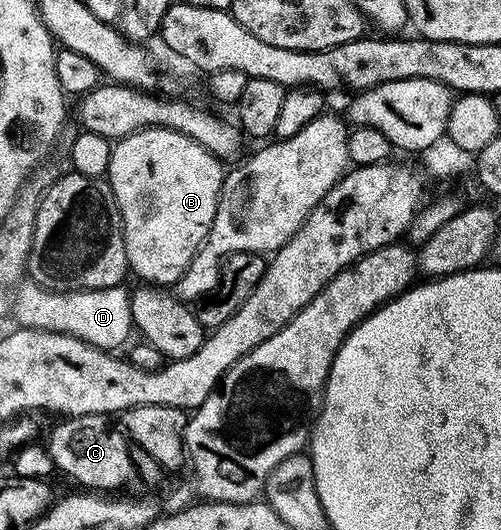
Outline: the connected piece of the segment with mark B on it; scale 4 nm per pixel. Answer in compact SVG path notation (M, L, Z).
M140 128L137 132L131 132L128 136L124 136L121 140L115 141L112 144L112 153L110 154L106 179L112 188L112 193L116 199L116 206L120 209L120 222L124 225L126 258L128 259L128 267L133 277L136 275L140 282L148 286L172 286L175 285L178 278L182 278L182 274L190 266L194 254L204 245L206 234L214 222L214 214L218 210L218 202L220 201L220 187L223 186L226 175L225 165L222 166L220 164L223 163L213 156L211 152L206 151L198 142L194 142L189 136L169 128Z

